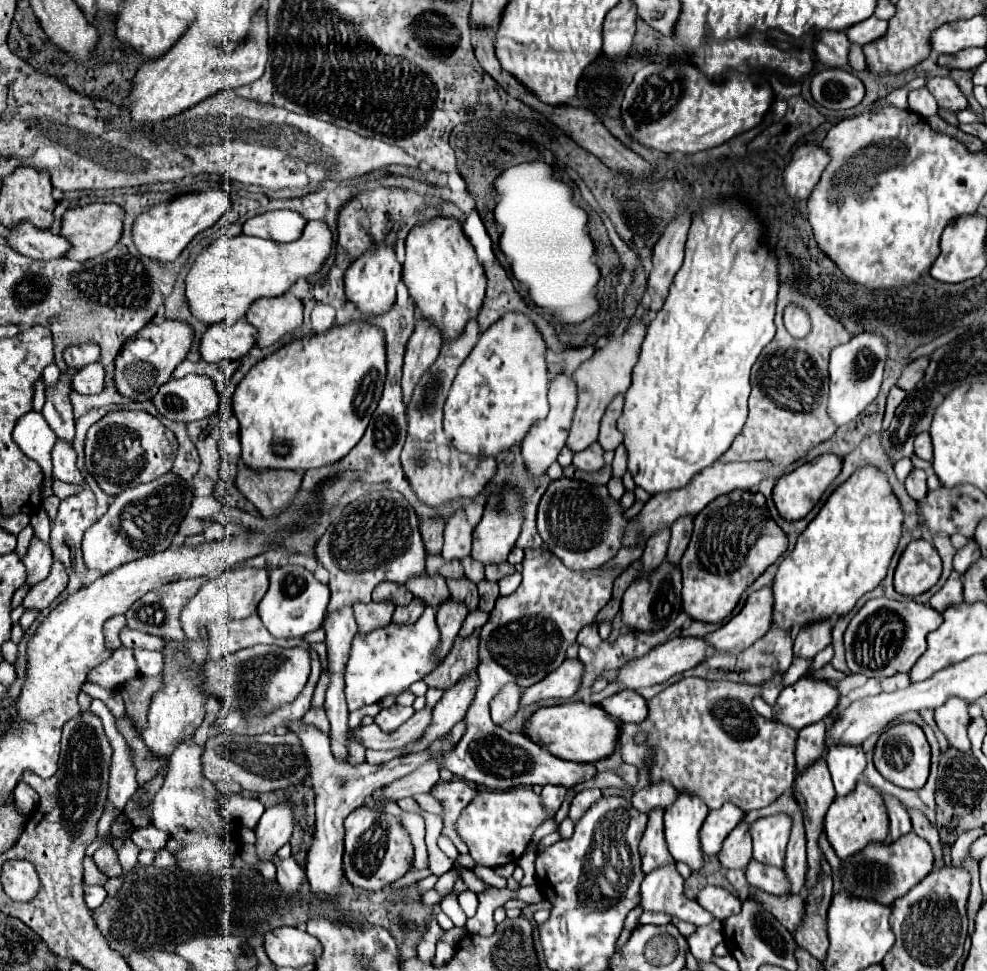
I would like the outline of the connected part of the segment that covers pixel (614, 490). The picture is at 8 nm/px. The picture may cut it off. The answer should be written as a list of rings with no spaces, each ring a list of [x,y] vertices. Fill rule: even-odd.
[[[612,477],[607,484],[607,488],[610,496],[615,500],[620,500],[625,493],[625,488],[620,478]]]

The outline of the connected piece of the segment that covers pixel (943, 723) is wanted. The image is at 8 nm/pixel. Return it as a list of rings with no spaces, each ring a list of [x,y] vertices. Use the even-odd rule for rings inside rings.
[[[949,698],[943,706],[935,708],[935,722],[953,748],[961,752],[971,748],[967,738],[967,726],[971,722],[967,702],[963,702],[961,698]]]

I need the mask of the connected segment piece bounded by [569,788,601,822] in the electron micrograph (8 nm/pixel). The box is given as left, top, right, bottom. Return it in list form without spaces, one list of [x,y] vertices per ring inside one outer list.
[[[589,788],[589,790],[581,790],[573,802],[571,802],[571,808],[569,808],[569,818],[573,822],[579,822],[579,818],[591,808],[591,804],[595,804],[597,800],[601,798],[601,790],[599,788]]]

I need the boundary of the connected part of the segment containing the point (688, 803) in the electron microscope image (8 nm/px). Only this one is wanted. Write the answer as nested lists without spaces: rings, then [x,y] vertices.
[[[679,792],[675,804],[665,812],[665,840],[675,862],[685,862],[693,872],[705,866],[699,846],[699,830],[709,814],[705,802],[697,796]]]

